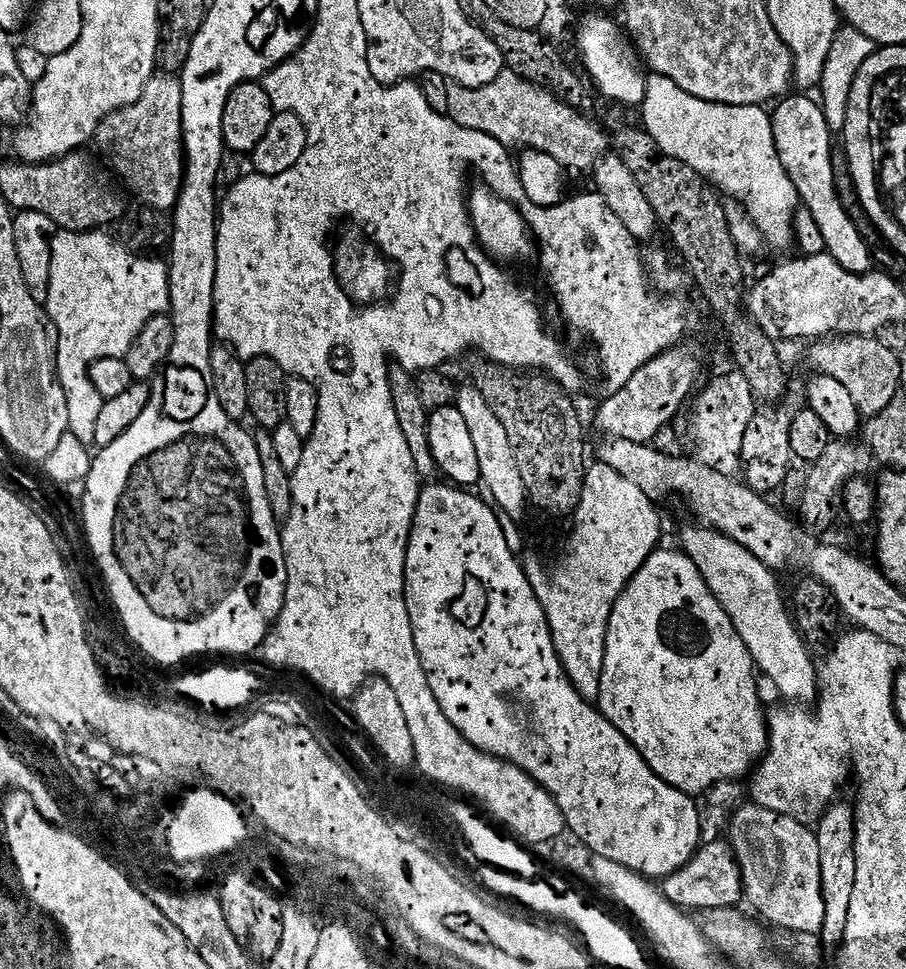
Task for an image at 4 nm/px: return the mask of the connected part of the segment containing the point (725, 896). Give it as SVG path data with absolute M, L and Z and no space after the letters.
M720 840L714 841L713 844L701 843L679 870L666 877L662 893L667 900L685 910L734 908L741 903L744 883L740 881L740 867L736 865L732 845Z

